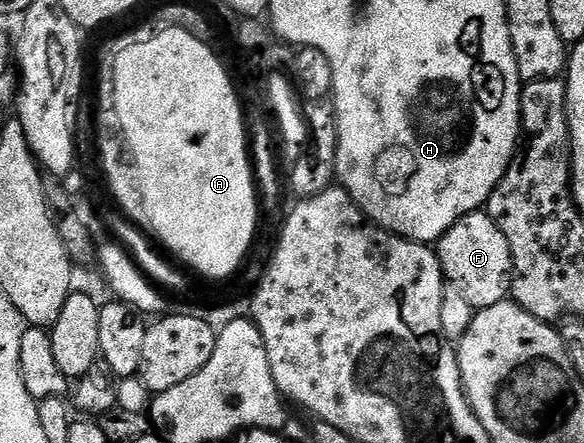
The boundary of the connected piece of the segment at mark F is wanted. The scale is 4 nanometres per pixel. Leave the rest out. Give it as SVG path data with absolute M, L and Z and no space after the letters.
M487 211L472 212L459 220L438 241L438 255L445 281L462 294L474 310L489 308L509 299L513 277L510 242L506 242L506 234L498 230Z

